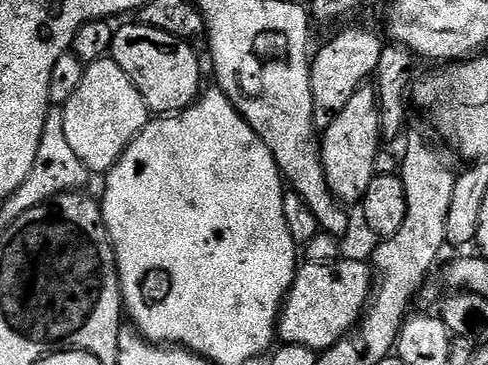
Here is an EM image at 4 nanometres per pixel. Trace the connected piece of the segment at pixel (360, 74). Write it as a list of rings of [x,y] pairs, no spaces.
[[[348,27],[340,32],[331,43],[317,48],[310,64],[310,80],[312,81],[312,105],[314,106],[314,126],[325,129],[333,119],[352,101],[352,93],[367,86],[366,79],[377,72],[380,65],[380,53],[384,40],[374,31],[366,27]]]

